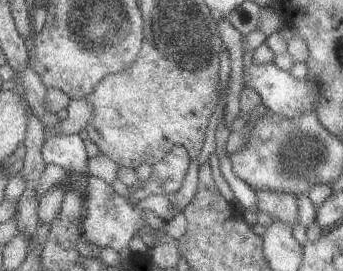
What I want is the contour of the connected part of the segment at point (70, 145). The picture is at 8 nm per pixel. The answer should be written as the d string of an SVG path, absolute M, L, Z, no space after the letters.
M77 133L69 135L54 135L41 144L40 154L45 164L60 166L68 176L87 176L87 160L83 140Z

